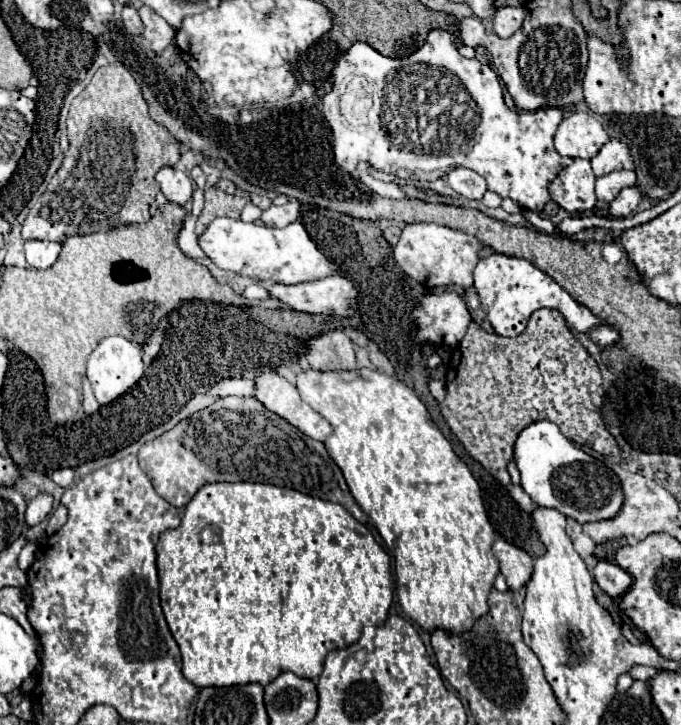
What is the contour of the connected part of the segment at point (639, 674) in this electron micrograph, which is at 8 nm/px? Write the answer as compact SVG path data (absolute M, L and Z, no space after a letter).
M634 666L634 668L630 668L628 670L628 674L634 678L634 680L650 680L652 676L654 676L654 668L650 668L650 666Z

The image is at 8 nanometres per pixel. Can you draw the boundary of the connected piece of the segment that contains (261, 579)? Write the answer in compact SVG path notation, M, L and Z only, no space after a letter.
M216 482L202 486L196 496L188 502L182 524L174 530L166 530L156 544L156 566L160 578L160 604L168 622L168 628L178 642L182 654L182 674L188 682L198 688L206 686L236 686L236 684L270 684L282 672L294 672L300 678L318 680L324 664L324 656L330 652L328 642L334 648L348 648L356 644L364 624L382 626L392 604L394 581L392 578L391 558L374 540L372 532L350 516L340 504L324 502L320 498L306 496L302 492L280 488L272 484L252 484L252 482Z

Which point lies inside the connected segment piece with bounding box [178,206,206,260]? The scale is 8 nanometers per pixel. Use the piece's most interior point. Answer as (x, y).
(186, 237)

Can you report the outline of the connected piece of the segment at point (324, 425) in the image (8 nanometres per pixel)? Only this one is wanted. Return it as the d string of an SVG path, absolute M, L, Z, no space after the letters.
M264 370L252 380L256 386L252 398L264 404L264 408L268 408L270 412L282 416L288 424L298 428L308 438L324 440L332 432L330 422L324 420L316 410L312 410L300 398L296 386L276 370Z

